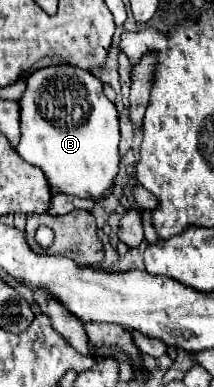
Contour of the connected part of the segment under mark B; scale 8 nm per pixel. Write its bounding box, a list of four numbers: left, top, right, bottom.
[16,64,120,200]

